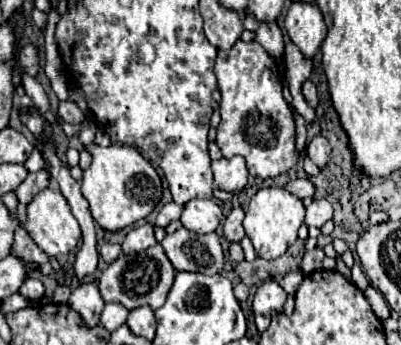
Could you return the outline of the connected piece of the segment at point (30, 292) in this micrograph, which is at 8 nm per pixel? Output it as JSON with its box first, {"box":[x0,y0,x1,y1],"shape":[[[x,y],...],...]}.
{"box":[19,278,45,300],"shape":[[[29,278],[27,282],[23,282],[23,286],[19,288],[19,294],[23,294],[25,298],[29,298],[29,300],[39,300],[43,294],[45,294],[45,288],[43,288],[43,284],[41,284],[41,280],[33,280],[33,278]]]}

